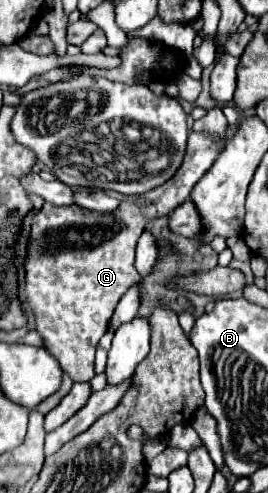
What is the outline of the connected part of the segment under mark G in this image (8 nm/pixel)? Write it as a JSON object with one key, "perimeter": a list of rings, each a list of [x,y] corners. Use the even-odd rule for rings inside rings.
{"perimeter":[[[229,126],[225,138],[217,138],[207,132],[191,132],[185,160],[179,172],[167,184],[145,192],[137,200],[125,200],[115,212],[99,214],[99,212],[83,210],[79,206],[63,208],[63,206],[53,206],[45,202],[45,206],[35,214],[33,228],[31,228],[29,256],[27,256],[27,288],[25,288],[27,302],[35,314],[37,332],[45,338],[47,352],[51,352],[51,356],[59,360],[61,368],[71,376],[73,382],[89,382],[95,376],[93,372],[95,348],[99,340],[103,338],[103,334],[107,332],[115,306],[129,288],[141,282],[141,276],[135,268],[135,246],[145,226],[155,218],[171,214],[173,208],[177,208],[189,198],[193,186],[213,166],[213,162],[217,160],[217,154],[225,148],[225,142],[235,136],[235,130],[237,126]]]}

